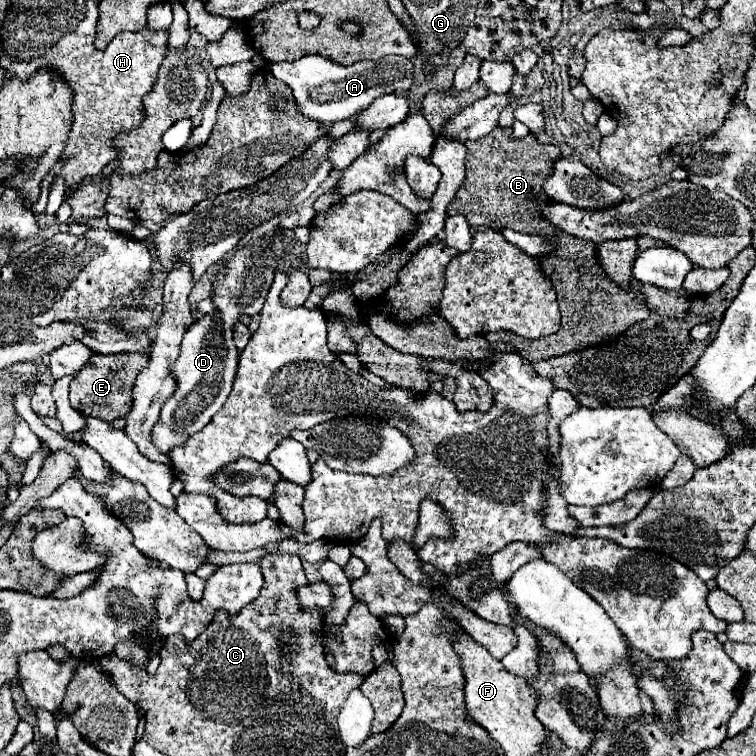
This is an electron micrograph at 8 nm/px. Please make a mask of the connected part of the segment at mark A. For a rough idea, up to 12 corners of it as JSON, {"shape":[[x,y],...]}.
{"shape":[[404,56],[270,64],[306,118],[334,124],[414,84]]}

